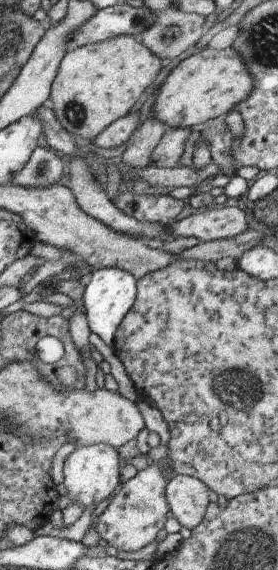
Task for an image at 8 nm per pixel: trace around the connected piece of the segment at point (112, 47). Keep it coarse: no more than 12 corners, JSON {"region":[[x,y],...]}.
{"region":[[130,35],[62,58],[48,103],[94,139],[164,65]]}

